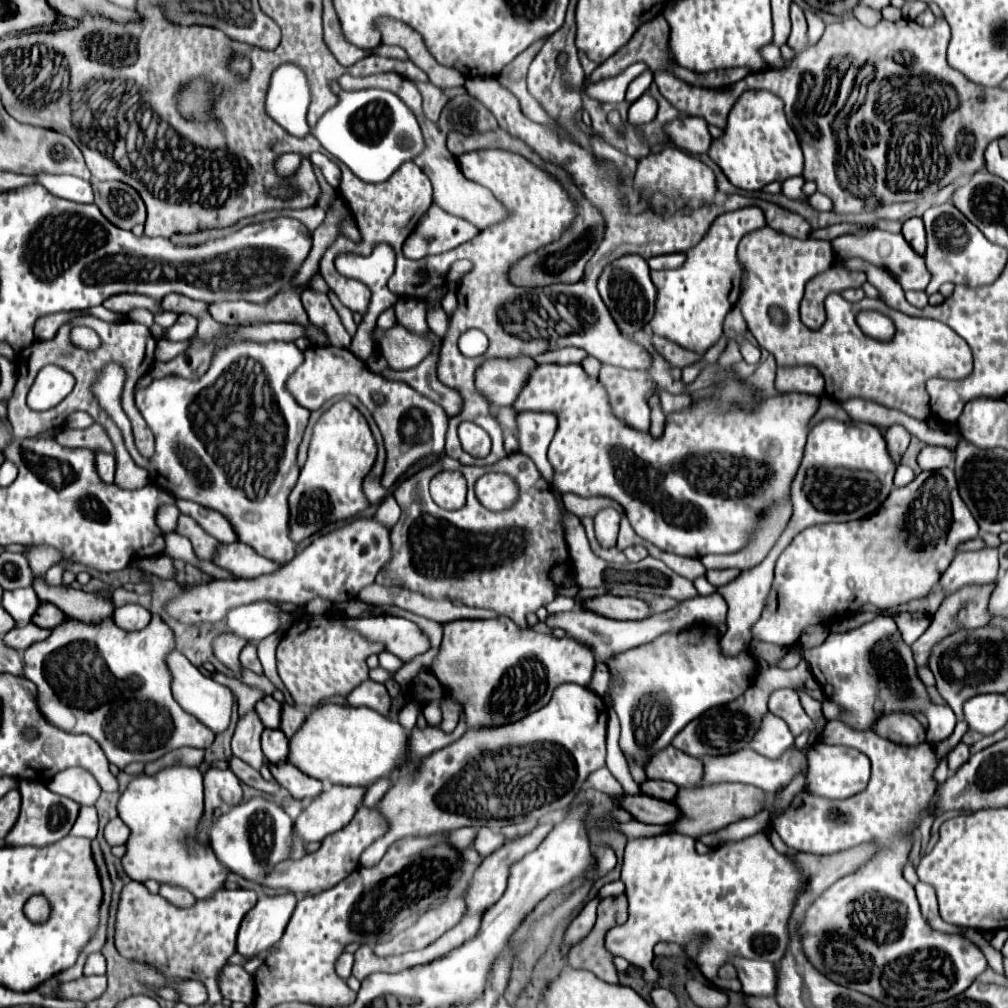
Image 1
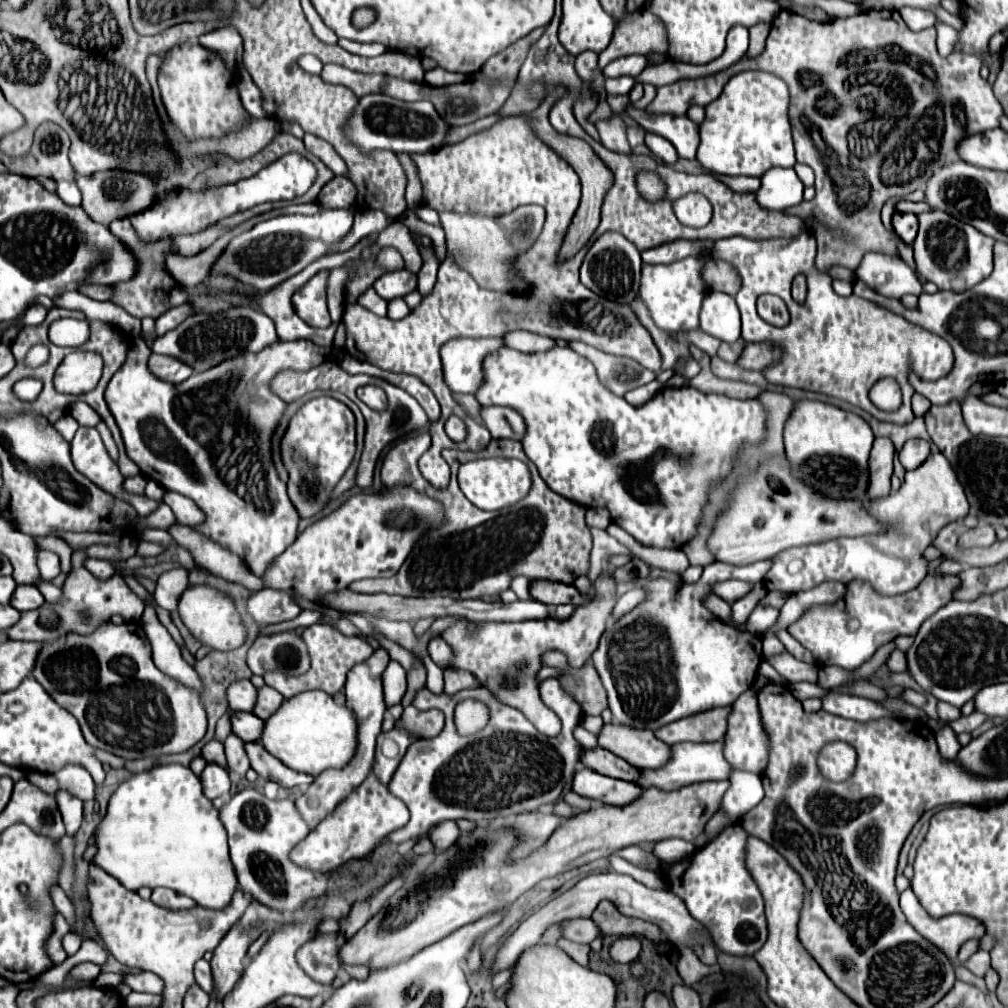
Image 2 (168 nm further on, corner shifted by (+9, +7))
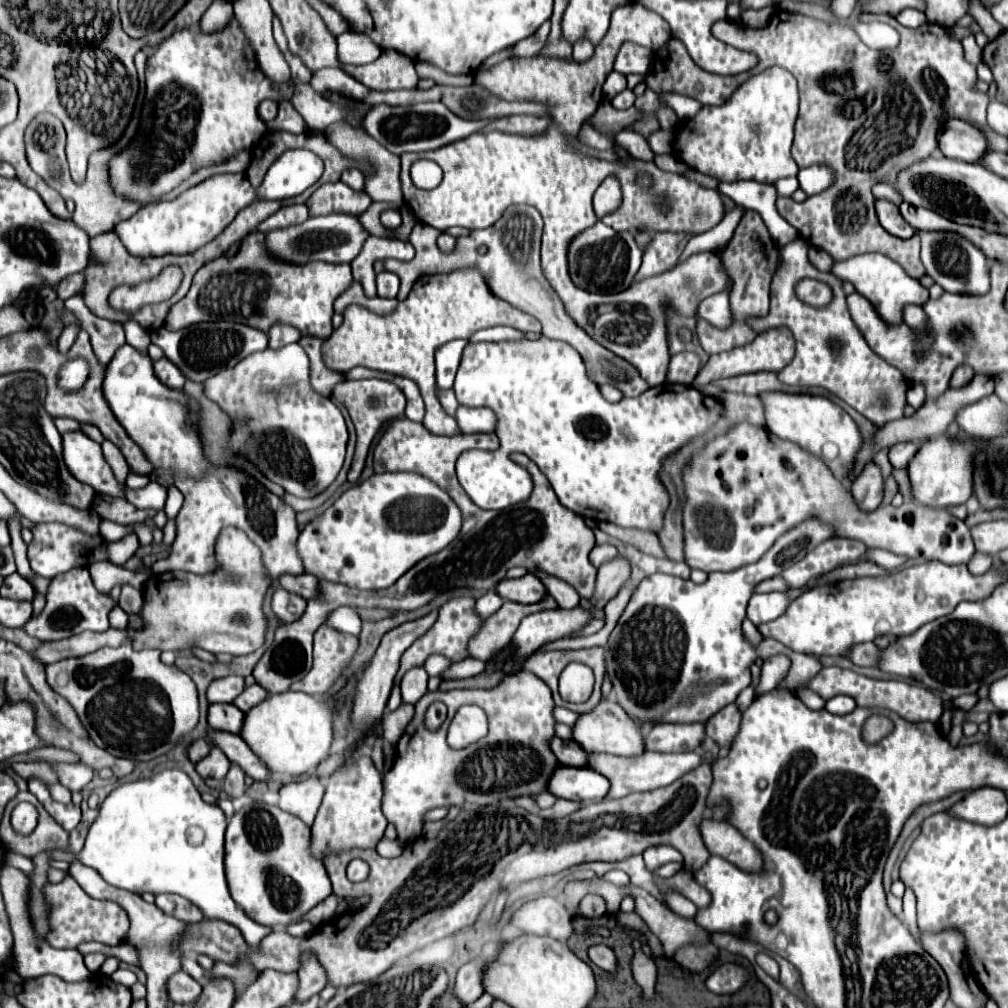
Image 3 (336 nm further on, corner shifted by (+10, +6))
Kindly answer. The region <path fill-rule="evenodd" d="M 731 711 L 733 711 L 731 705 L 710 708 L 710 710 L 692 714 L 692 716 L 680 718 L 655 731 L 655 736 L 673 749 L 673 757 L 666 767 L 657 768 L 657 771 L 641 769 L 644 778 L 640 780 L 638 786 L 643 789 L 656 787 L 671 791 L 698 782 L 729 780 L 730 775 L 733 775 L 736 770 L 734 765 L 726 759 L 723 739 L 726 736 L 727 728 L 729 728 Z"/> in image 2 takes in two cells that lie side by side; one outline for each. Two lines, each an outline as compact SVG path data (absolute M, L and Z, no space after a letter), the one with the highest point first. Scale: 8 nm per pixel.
M731 705L710 708L680 718L667 726L662 726L654 734L659 740L670 747L682 742L713 743L723 741L729 728L729 714L733 711Z
M723 741L713 743L682 742L671 746L671 749L673 749L673 757L669 764L666 764L666 767L657 768L657 771L641 769L644 778L640 780L638 786L643 789L656 787L669 791L678 790L698 782L729 780L730 775L736 771L734 765L726 759Z

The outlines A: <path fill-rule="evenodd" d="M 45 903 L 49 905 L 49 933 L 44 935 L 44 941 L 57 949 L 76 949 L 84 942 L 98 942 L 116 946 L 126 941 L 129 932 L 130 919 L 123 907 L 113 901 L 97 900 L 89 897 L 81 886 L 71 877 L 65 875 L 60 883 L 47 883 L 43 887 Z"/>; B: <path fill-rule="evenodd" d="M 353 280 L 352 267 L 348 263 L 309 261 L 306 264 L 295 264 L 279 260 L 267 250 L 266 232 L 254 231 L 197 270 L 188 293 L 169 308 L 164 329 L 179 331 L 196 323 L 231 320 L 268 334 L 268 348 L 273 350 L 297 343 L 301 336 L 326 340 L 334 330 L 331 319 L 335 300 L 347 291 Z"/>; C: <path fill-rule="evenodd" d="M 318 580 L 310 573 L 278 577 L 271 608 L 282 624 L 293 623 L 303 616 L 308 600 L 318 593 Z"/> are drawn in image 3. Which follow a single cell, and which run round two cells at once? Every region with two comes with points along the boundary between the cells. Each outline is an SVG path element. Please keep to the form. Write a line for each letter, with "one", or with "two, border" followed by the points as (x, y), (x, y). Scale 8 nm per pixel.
A: one
B: two, border (268, 333), (276, 323), (279, 323), (291, 325), (302, 335)
C: two, border (277, 587), (279, 586), (300, 594), (307, 600)

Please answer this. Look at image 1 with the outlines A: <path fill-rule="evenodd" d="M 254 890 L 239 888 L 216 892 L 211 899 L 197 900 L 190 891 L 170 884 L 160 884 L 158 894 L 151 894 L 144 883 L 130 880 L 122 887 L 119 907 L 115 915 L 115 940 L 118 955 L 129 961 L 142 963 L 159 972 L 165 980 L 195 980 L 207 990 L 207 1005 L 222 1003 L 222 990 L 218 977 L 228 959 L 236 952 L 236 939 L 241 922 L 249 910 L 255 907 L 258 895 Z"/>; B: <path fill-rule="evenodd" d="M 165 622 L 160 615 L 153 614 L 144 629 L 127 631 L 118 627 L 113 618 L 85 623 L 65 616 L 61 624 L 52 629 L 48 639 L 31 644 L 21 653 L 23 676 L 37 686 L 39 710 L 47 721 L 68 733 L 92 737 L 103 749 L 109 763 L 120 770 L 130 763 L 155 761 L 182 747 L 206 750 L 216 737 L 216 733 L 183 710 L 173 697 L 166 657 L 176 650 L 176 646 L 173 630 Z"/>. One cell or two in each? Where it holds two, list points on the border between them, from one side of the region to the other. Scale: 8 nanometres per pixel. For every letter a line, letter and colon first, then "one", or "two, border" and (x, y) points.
A: two, border (158, 894), (179, 907), (191, 906), (198, 900)
B: one

